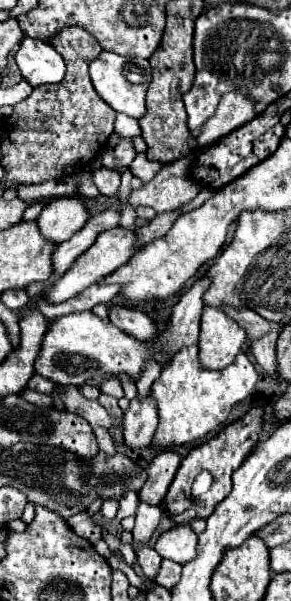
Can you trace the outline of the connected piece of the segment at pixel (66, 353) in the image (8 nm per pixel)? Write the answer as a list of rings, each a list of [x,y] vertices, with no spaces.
[[[92,311],[72,313],[50,321],[42,337],[40,353],[34,361],[34,371],[36,375],[42,375],[54,383],[78,387],[104,373],[126,373],[134,379],[134,373],[138,373],[138,365],[142,365],[142,353],[146,353],[146,349],[154,349],[154,341],[138,343],[134,341],[134,337],[122,333],[110,321],[98,319]]]

